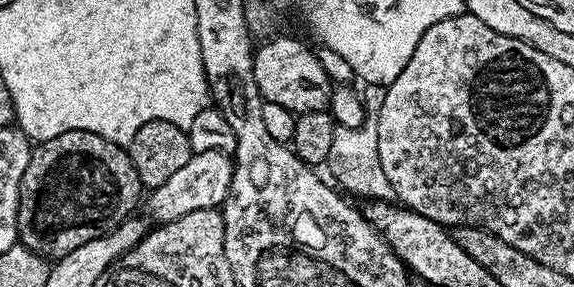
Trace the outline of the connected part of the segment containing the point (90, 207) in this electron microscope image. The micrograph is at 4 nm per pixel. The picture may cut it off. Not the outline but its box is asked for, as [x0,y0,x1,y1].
[16,130,142,260]

